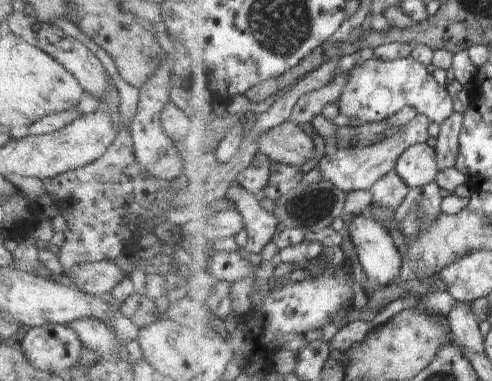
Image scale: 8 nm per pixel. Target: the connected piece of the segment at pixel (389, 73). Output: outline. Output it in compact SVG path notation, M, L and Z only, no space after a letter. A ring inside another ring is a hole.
M412 56L397 60L372 58L351 67L349 82L336 104L345 122L356 124L385 122L392 115L400 113L406 105L412 105L418 113L430 116L430 119L441 126L455 114L452 97L448 88L442 87L436 81L436 77L428 71L427 65L419 63Z

